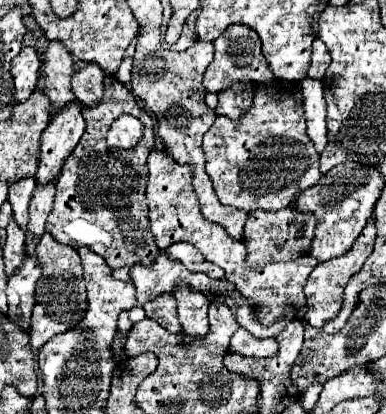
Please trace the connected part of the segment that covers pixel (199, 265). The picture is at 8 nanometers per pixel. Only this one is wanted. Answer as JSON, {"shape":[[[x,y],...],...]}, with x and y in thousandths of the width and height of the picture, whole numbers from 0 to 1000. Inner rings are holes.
{"shape":[[[453,585],[448,594],[433,599],[433,614],[438,614],[438,623],[459,623],[495,657],[531,657],[541,671],[557,671],[557,676],[583,671],[578,652],[567,643],[536,633],[531,623],[521,623],[521,609],[490,585]]]}

